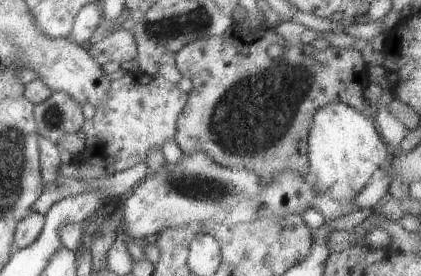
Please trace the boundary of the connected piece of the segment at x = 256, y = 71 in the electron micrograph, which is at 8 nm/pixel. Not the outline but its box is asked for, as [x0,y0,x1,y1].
[175,22,379,183]

